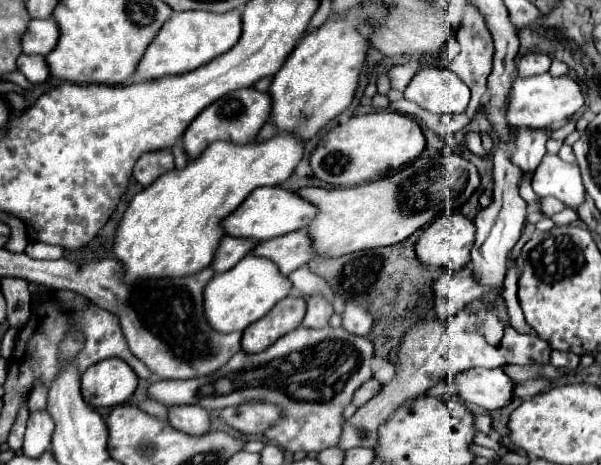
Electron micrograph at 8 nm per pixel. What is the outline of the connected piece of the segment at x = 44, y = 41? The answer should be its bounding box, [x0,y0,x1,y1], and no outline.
[23,19,59,55]

